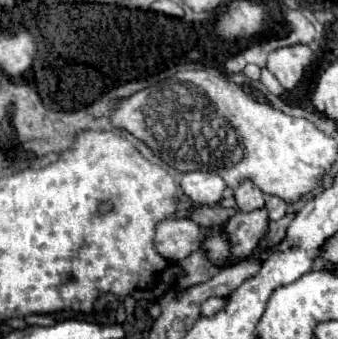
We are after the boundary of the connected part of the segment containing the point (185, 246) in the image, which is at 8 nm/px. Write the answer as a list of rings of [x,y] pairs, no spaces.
[[[165,219],[157,225],[157,235],[155,235],[155,247],[157,251],[177,263],[197,251],[201,247],[201,241],[207,237],[207,229],[197,225],[191,219]]]

